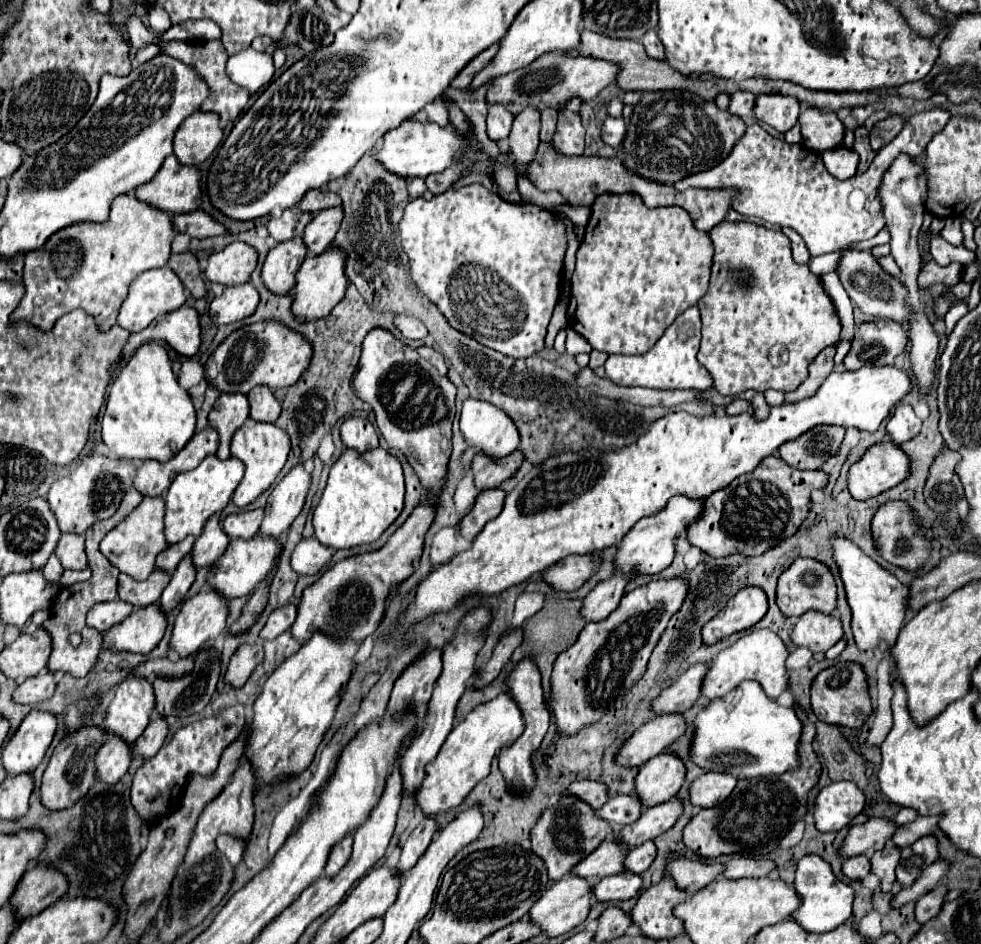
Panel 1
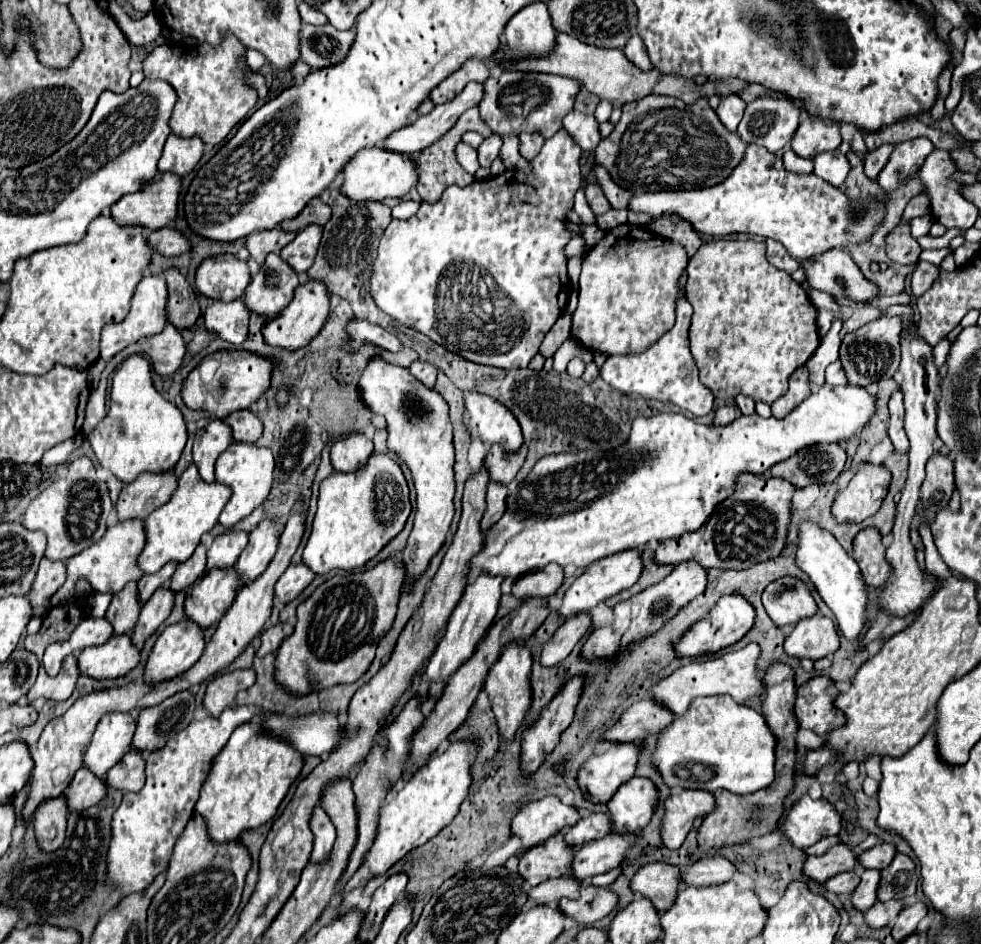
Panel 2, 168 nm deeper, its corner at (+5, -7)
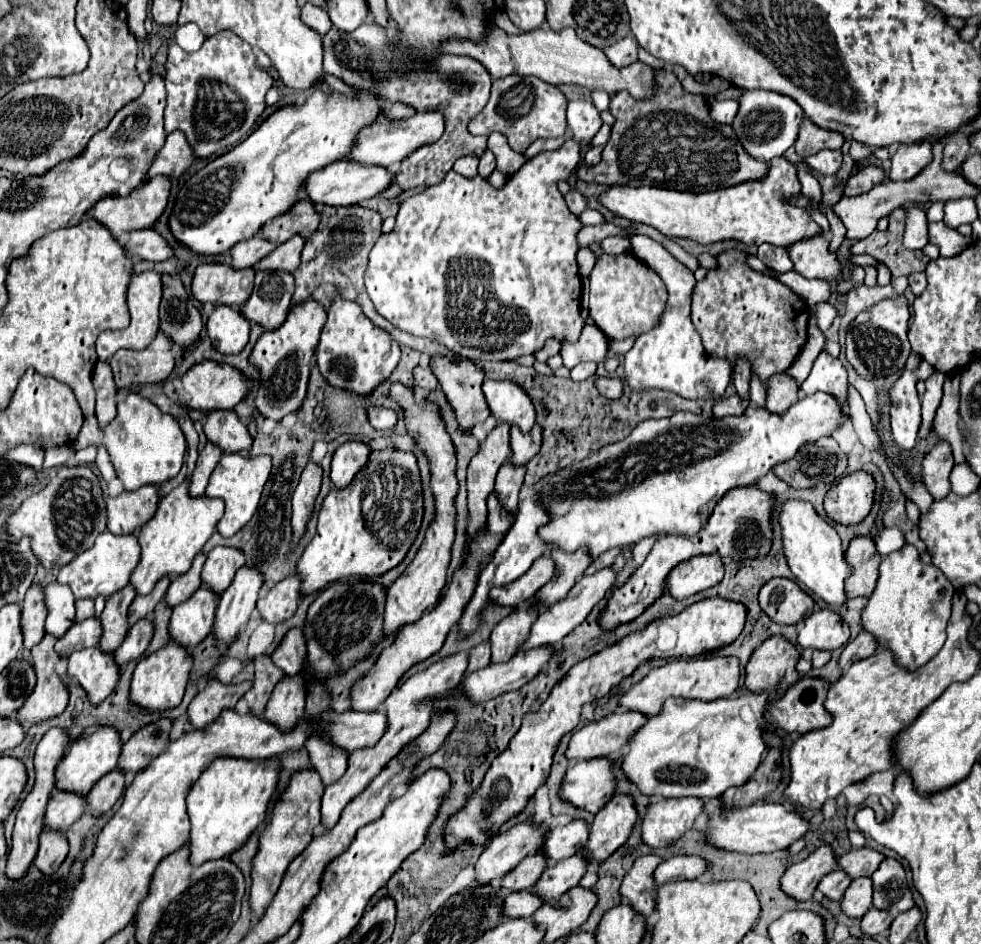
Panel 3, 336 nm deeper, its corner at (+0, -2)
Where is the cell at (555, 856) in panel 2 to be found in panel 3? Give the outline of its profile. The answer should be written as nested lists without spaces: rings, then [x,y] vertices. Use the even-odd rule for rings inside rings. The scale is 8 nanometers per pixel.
[[[531,855],[525,857],[515,869],[511,869],[501,881],[499,887],[505,887],[509,891],[529,891],[531,885],[535,885],[545,869],[547,861],[543,855]]]

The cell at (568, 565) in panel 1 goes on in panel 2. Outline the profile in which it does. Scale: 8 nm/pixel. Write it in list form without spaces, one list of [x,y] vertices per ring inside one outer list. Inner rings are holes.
[[[546,566],[542,570],[534,570],[518,578],[512,586],[512,594],[528,600],[528,598],[548,598],[556,594],[556,590],[564,582],[564,568],[562,566]]]

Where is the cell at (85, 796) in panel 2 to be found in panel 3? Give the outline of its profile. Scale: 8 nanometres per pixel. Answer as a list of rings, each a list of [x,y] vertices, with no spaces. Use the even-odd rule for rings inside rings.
[[[57,791],[55,797],[51,793],[47,809],[45,809],[43,827],[49,831],[69,829],[87,811],[87,805],[83,805],[83,803],[85,803],[85,799],[77,793]]]

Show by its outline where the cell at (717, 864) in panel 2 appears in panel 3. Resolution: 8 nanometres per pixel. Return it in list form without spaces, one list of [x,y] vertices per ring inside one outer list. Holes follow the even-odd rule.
[[[677,855],[667,861],[661,861],[653,873],[653,879],[657,885],[661,885],[675,879],[697,879],[705,871],[707,871],[707,863],[701,857]]]

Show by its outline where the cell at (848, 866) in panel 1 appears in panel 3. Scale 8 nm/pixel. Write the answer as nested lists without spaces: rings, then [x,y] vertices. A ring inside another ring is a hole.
[[[835,869],[833,873],[825,875],[825,877],[819,881],[819,887],[817,887],[817,889],[819,889],[827,899],[831,899],[831,901],[841,901],[841,897],[843,897],[845,889],[849,887],[849,883],[851,883],[851,877],[849,877],[847,873],[843,873],[841,869]]]

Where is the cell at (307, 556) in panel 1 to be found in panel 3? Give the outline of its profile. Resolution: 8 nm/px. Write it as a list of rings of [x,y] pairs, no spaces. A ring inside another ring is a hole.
[[[287,577],[267,591],[265,597],[257,601],[259,617],[269,625],[279,625],[291,619],[299,607],[299,577]]]

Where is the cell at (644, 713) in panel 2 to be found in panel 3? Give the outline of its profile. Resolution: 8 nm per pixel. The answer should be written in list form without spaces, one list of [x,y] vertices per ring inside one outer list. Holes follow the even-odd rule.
[[[615,711],[599,721],[587,723],[571,737],[565,757],[569,761],[606,757],[616,762],[618,757],[623,756],[619,749],[627,745],[631,733],[635,733],[635,729],[639,729],[645,721],[647,717],[641,713]]]

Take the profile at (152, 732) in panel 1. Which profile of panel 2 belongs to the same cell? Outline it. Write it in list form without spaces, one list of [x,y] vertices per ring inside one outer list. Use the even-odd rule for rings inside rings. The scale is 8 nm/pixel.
[[[130,750],[108,774],[106,782],[110,788],[118,788],[122,792],[138,792],[144,786],[144,768],[146,760],[138,750]]]

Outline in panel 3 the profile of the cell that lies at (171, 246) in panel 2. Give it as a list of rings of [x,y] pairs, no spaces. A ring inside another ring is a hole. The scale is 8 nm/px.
[[[153,229],[133,231],[129,235],[129,239],[123,243],[123,249],[125,249],[127,257],[135,255],[135,257],[139,257],[143,261],[151,261],[151,263],[159,263],[159,261],[165,261],[165,259],[173,257],[171,247]]]

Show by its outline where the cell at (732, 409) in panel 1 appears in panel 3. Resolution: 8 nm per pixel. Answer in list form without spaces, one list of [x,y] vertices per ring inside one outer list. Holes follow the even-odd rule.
[[[731,395],[731,397],[723,397],[719,401],[715,401],[713,405],[713,415],[715,417],[727,417],[727,415],[741,415],[749,405],[749,399],[743,399],[739,395]]]

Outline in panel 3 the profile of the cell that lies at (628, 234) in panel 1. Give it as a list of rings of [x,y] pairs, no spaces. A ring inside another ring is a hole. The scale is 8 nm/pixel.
[[[601,255],[595,269],[589,275],[591,279],[591,299],[589,311],[597,321],[599,329],[609,339],[627,339],[631,335],[647,333],[659,319],[667,303],[667,289],[659,275],[637,261],[633,255]]]

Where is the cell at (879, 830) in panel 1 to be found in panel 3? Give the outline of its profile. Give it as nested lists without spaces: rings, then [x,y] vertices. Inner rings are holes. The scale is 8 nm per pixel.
[[[823,845],[811,853],[801,863],[791,865],[781,877],[781,891],[795,901],[807,901],[813,897],[813,891],[821,877],[837,869],[837,859],[831,847]]]

